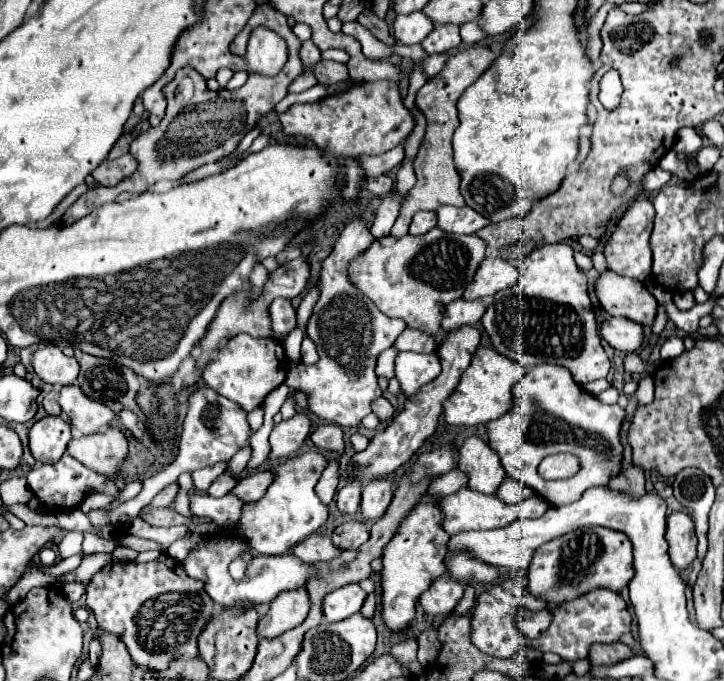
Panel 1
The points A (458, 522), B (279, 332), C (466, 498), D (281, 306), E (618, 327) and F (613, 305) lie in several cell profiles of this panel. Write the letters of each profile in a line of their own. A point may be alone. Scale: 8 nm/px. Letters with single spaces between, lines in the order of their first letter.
A C
B D
E
F

